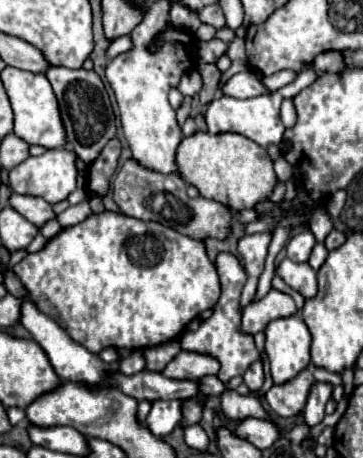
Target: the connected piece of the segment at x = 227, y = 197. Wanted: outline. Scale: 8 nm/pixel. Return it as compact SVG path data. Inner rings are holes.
M195 133L185 137L177 149L177 167L187 183L195 185L203 197L219 201L235 211L253 209L257 203L271 197L277 175L267 149L237 133Z

